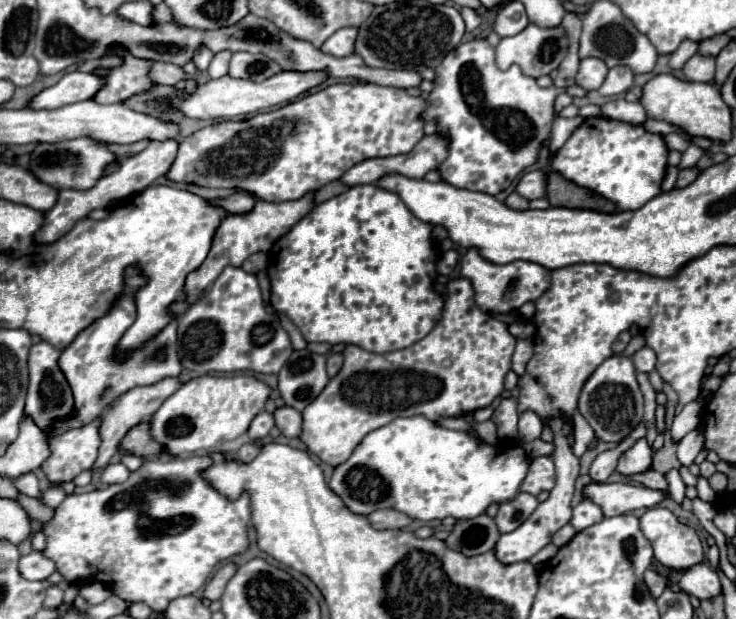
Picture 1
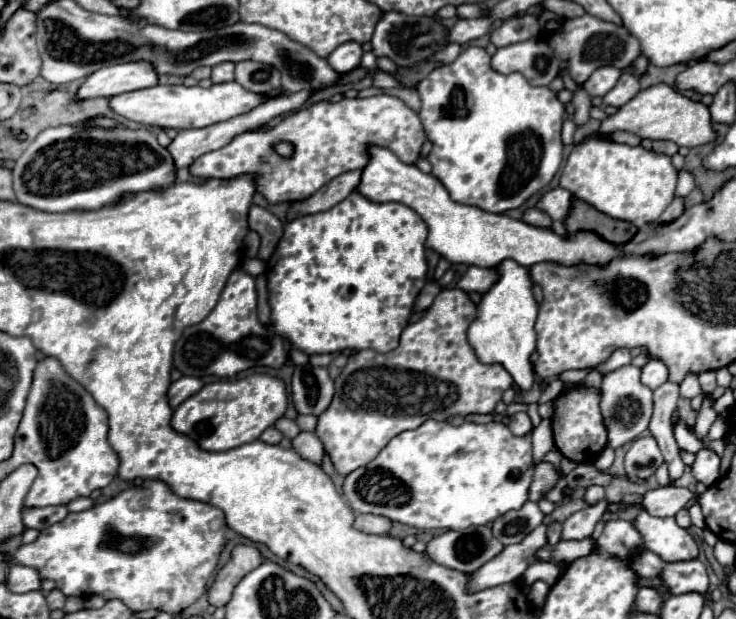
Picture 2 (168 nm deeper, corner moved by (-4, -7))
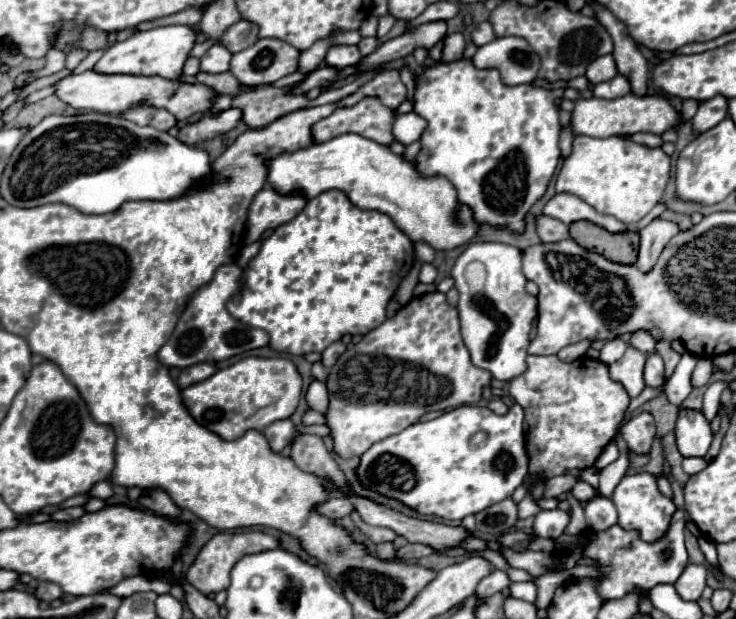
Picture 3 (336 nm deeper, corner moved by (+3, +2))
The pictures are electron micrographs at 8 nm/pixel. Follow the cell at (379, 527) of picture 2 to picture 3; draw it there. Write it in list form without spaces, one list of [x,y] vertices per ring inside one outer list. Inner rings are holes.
[[[330,498],[326,504],[322,504],[318,508],[322,514],[330,516],[330,518],[346,518],[352,514],[354,510],[354,504],[348,500],[348,498]]]

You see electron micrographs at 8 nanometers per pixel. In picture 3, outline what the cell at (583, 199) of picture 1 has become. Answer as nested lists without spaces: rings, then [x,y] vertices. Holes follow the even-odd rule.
[[[576,220],[570,226],[570,238],[574,238],[580,246],[606,256],[612,262],[634,264],[638,252],[638,232],[626,230],[620,234],[612,234],[602,226],[590,220]]]

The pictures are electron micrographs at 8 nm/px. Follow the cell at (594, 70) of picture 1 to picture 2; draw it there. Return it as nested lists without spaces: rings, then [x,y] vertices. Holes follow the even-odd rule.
[[[605,65],[605,67],[599,67],[599,69],[583,83],[583,89],[585,89],[591,97],[597,97],[597,95],[603,97],[605,93],[609,93],[609,91],[617,85],[619,77],[621,77],[621,71],[619,71],[619,69],[615,69],[615,67],[611,67],[611,65]]]

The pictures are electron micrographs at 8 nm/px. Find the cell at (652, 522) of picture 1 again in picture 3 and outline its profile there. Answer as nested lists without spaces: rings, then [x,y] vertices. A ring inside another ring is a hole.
[[[646,472],[634,474],[634,476],[624,476],[612,494],[612,502],[618,508],[618,524],[624,530],[636,530],[644,542],[660,540],[668,532],[672,514],[676,512],[674,502],[668,496],[660,494],[660,490],[656,486],[656,478]]]

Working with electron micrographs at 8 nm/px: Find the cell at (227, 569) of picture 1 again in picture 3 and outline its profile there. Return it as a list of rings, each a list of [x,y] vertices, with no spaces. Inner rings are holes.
[[[218,532],[198,554],[196,562],[190,566],[186,580],[204,596],[212,596],[220,590],[226,590],[230,584],[230,570],[234,568],[234,564],[248,554],[258,554],[264,550],[274,550],[278,548],[276,538],[262,534],[262,532]]]

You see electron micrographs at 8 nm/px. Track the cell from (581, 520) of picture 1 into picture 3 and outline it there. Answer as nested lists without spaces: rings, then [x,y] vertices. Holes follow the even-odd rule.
[[[540,510],[534,520],[534,534],[540,538],[552,538],[556,540],[560,534],[564,534],[566,526],[570,522],[570,512],[566,510]]]

